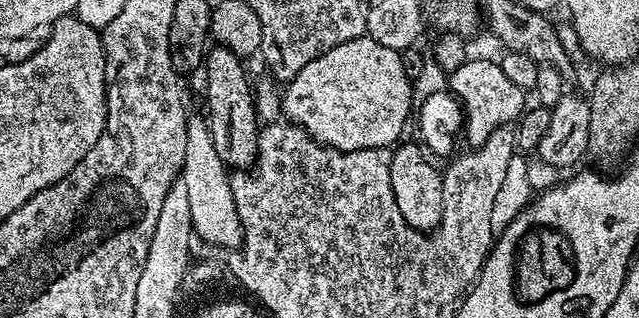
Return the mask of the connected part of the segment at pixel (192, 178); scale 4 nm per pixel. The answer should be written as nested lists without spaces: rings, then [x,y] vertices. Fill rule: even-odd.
[[[195,115],[187,119],[187,151],[183,160],[181,180],[185,183],[189,199],[191,228],[212,247],[235,251],[243,244],[243,228],[237,211],[237,203],[231,190],[228,166],[213,147],[208,122]]]

